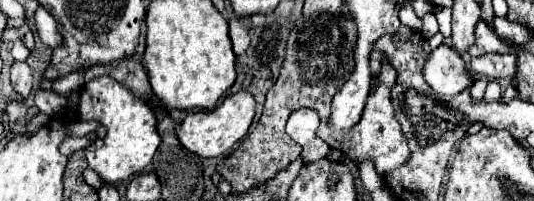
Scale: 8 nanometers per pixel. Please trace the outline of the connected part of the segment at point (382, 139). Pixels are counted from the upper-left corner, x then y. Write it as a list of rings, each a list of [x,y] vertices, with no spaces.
[[[383,63],[383,69],[381,69],[381,75],[379,75],[379,83],[377,83],[377,89],[371,91],[371,95],[367,97],[367,103],[365,103],[365,111],[363,111],[363,117],[359,121],[359,125],[355,125],[353,129],[345,131],[345,133],[333,133],[329,131],[325,125],[321,127],[323,131],[323,139],[333,147],[333,149],[339,149],[353,161],[373,161],[375,169],[379,175],[385,175],[401,165],[405,165],[411,157],[411,151],[409,151],[409,145],[401,133],[401,125],[399,121],[395,119],[393,115],[393,105],[391,105],[391,87],[395,83],[395,69],[389,65],[389,63]]]

